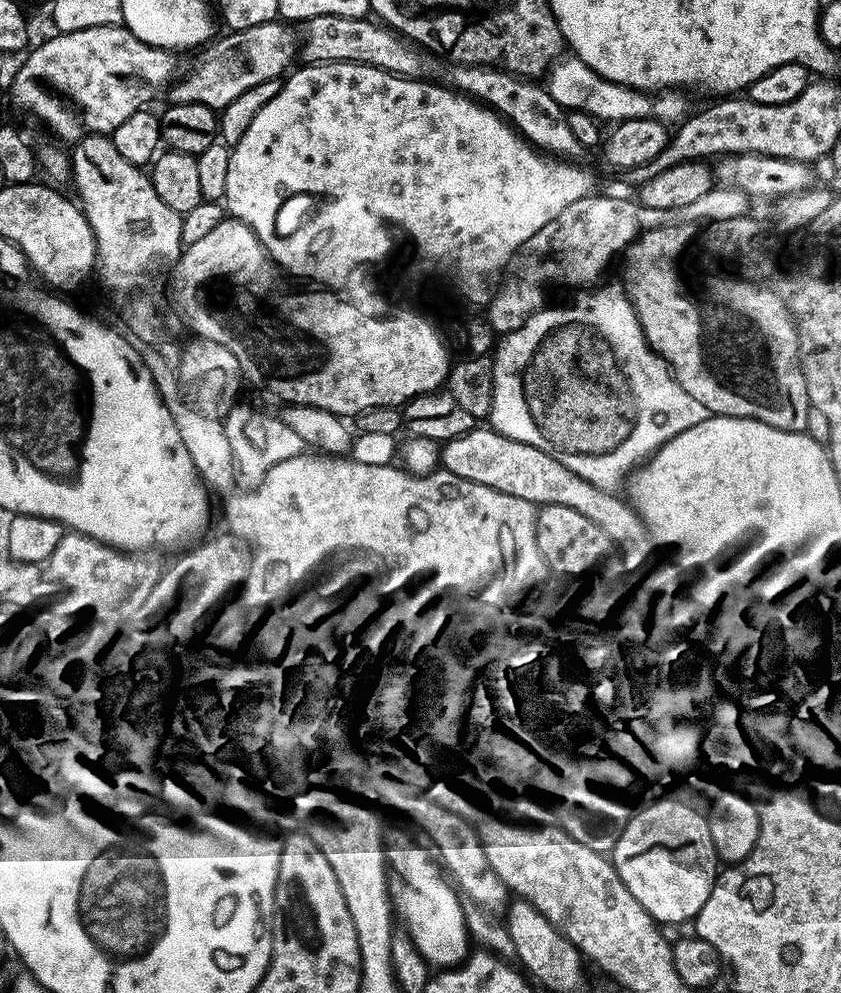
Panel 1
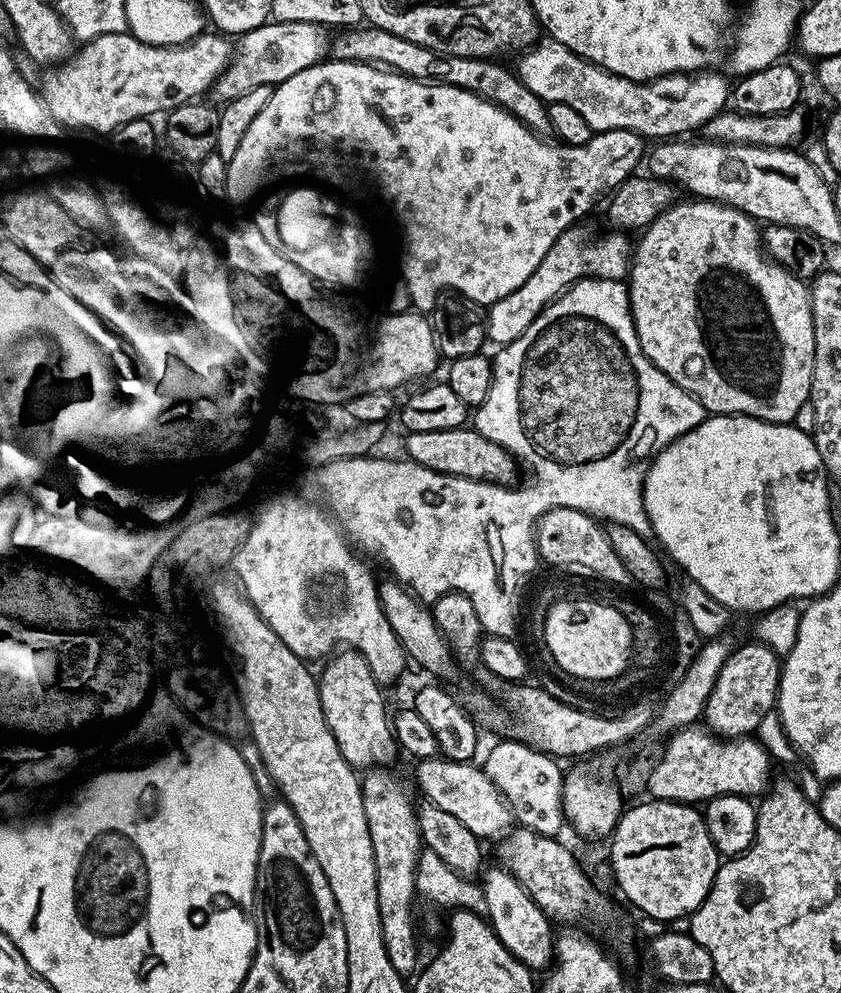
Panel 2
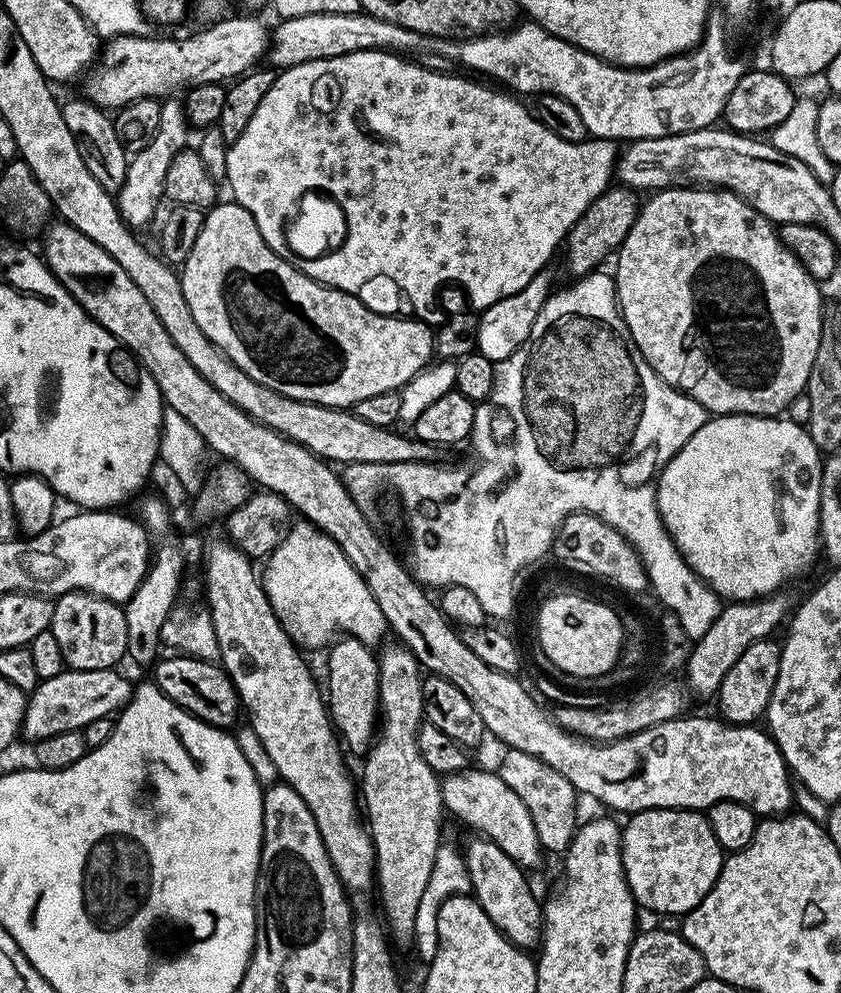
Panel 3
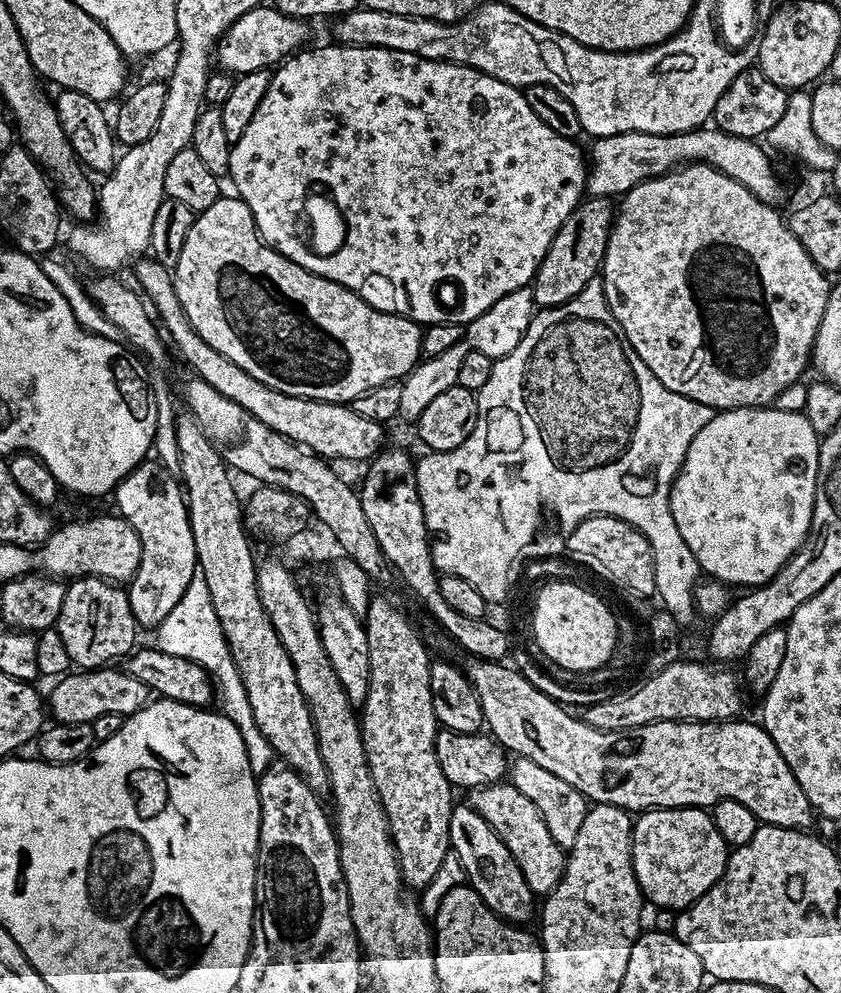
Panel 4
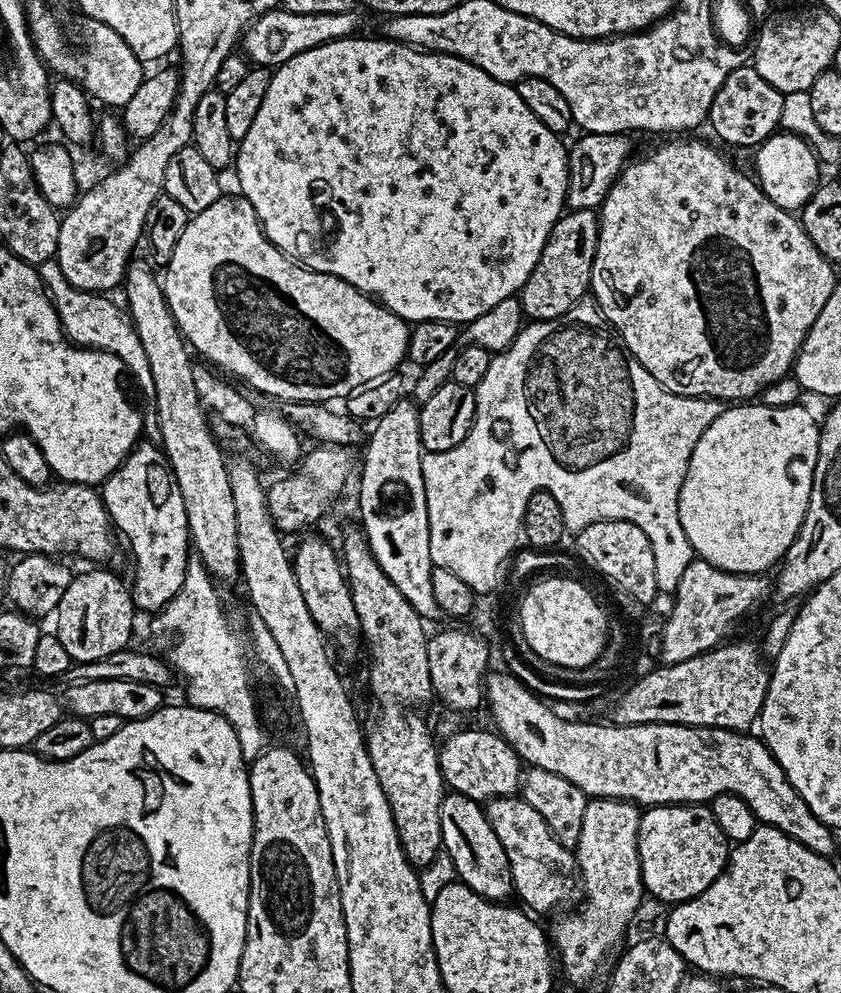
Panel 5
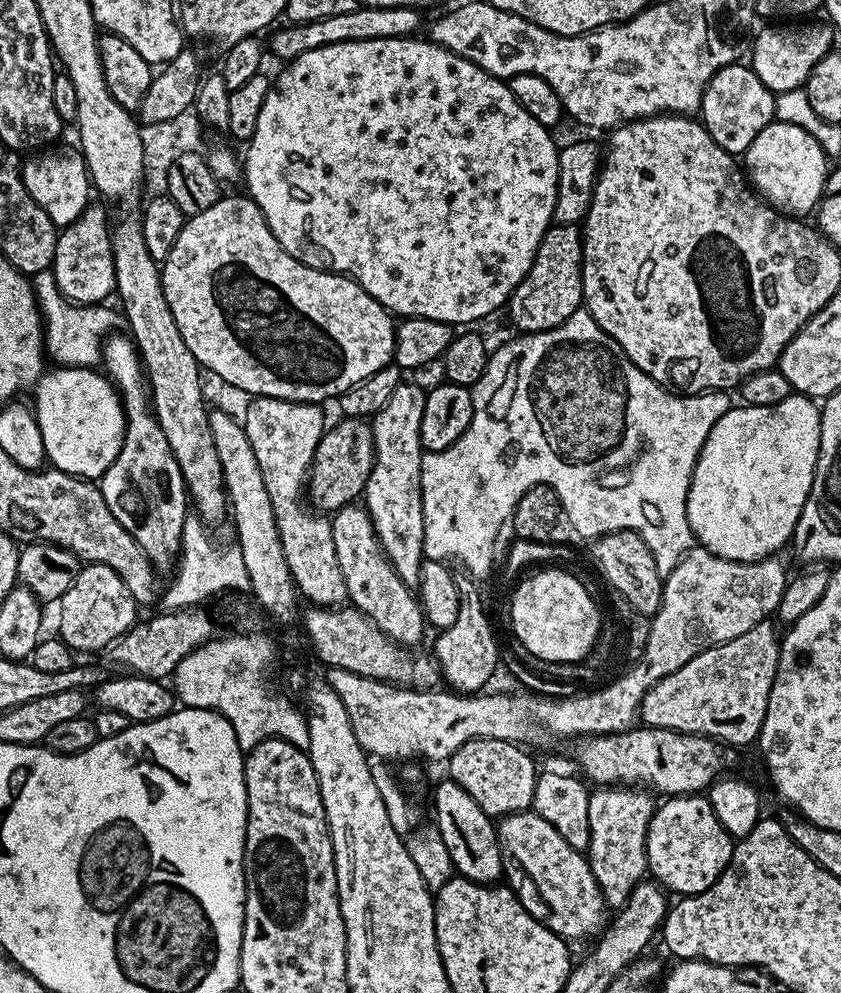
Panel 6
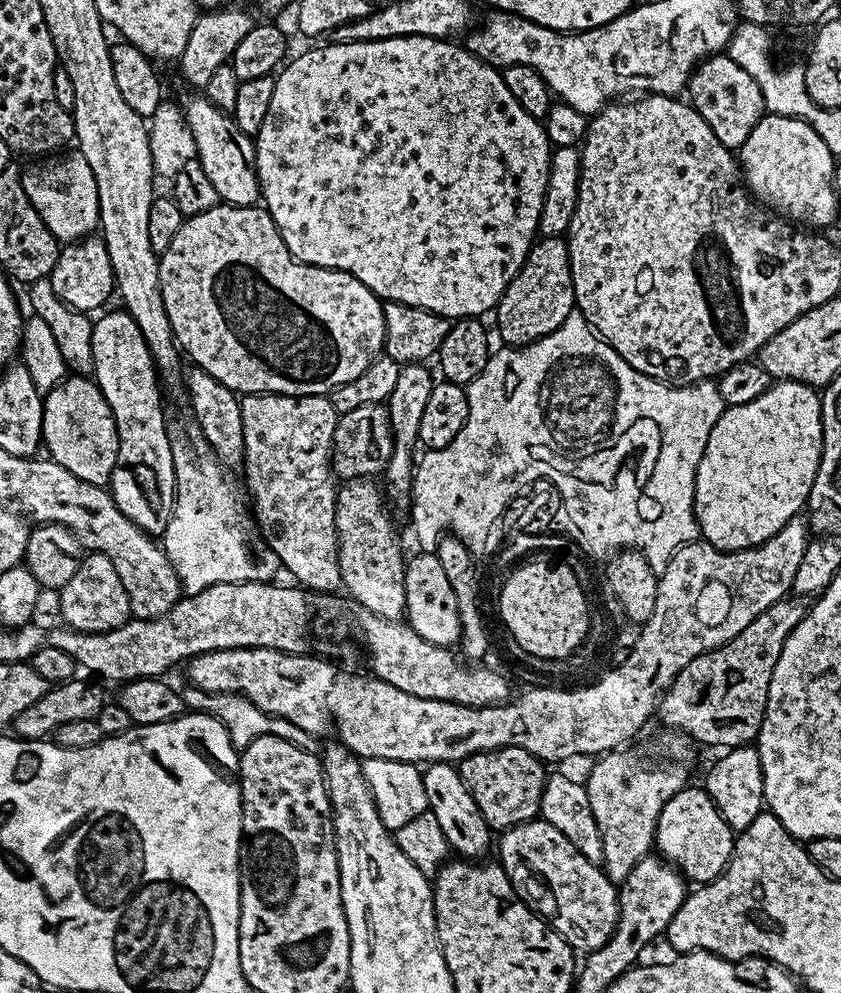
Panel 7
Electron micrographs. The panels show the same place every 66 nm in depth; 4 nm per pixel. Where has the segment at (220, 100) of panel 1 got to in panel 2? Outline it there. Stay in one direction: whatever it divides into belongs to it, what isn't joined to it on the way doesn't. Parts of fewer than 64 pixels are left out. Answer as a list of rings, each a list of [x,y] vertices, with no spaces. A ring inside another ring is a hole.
[[[272,20],[254,30],[243,33],[235,41],[232,59],[228,67],[216,77],[214,92],[221,96],[221,101],[233,100],[238,94],[252,90],[254,86],[271,84],[273,86],[294,78],[298,70],[321,63],[330,52],[329,29],[313,20],[290,22],[289,20]]]

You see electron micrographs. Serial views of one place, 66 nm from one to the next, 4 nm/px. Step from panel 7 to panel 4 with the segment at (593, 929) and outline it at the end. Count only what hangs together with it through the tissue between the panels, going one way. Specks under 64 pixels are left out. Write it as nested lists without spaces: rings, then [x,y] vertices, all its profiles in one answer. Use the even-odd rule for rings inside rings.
[[[501,782],[498,784],[487,784],[485,788],[477,788],[471,793],[470,803],[472,808],[506,842],[506,850],[518,862],[522,874],[526,880],[526,886],[530,888],[533,894],[547,894],[551,892],[553,886],[564,876],[564,862],[566,859],[565,849],[550,838],[550,830],[546,830],[546,822],[542,822],[542,814],[538,814],[538,809],[534,807],[534,802],[522,794],[510,782]]]

